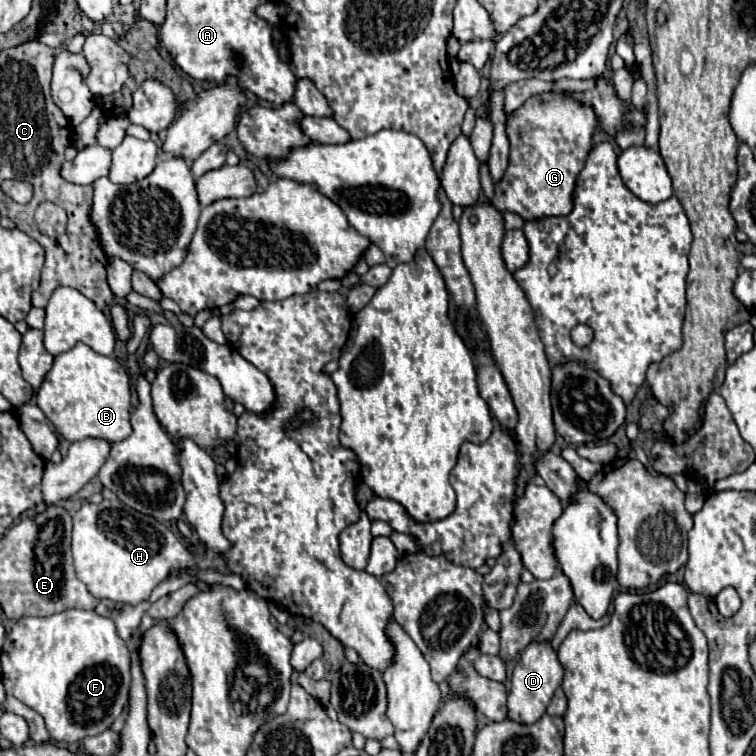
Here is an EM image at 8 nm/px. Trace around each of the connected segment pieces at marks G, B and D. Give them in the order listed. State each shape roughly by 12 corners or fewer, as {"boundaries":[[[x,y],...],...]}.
{"boundaries":[[[571,92],[507,116],[509,166],[491,204],[569,214],[597,116]],[[83,342],[55,356],[37,406],[69,442],[131,434],[131,382]],[[547,642],[529,644],[513,670],[507,718],[537,722],[563,670]]]}

